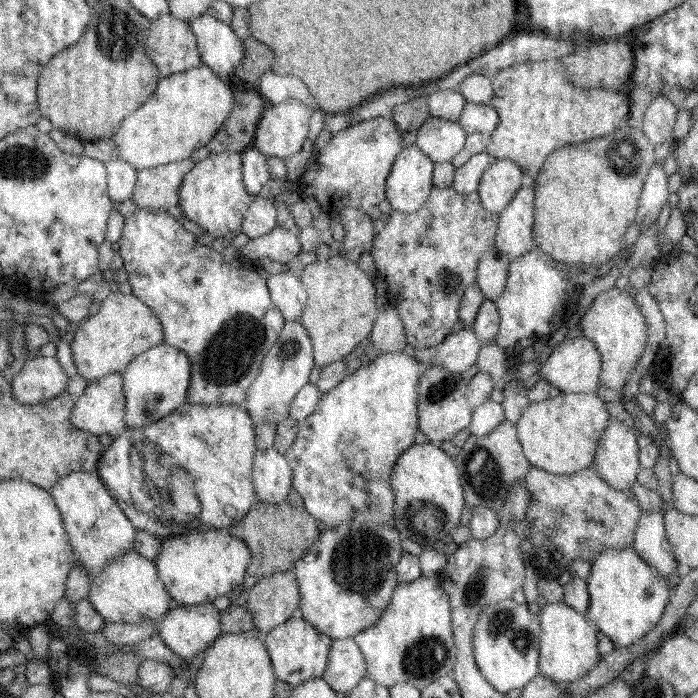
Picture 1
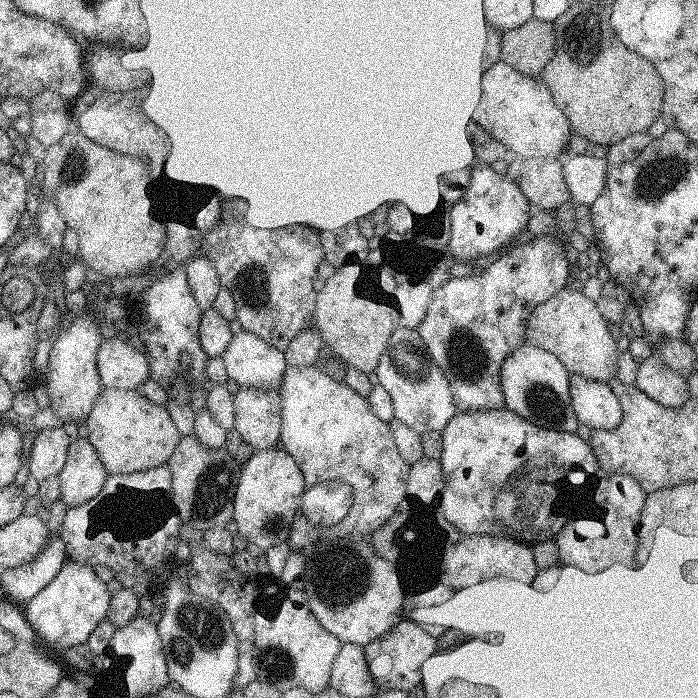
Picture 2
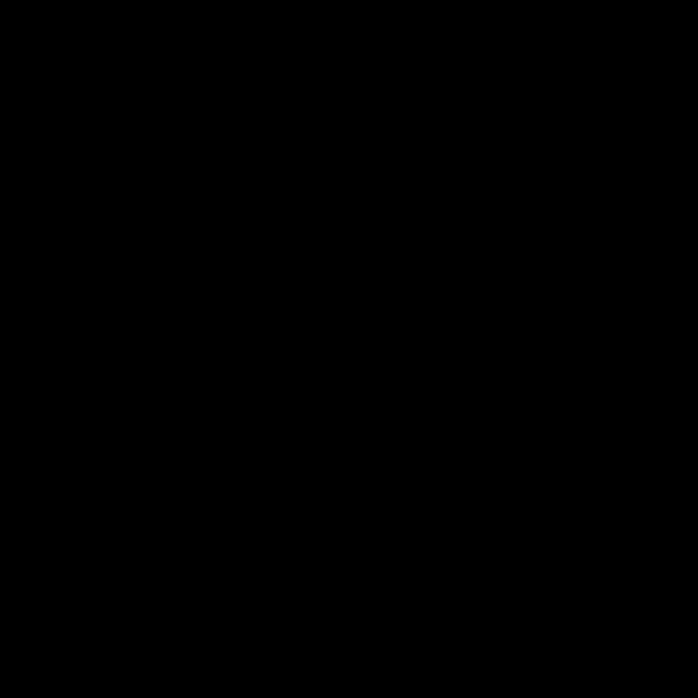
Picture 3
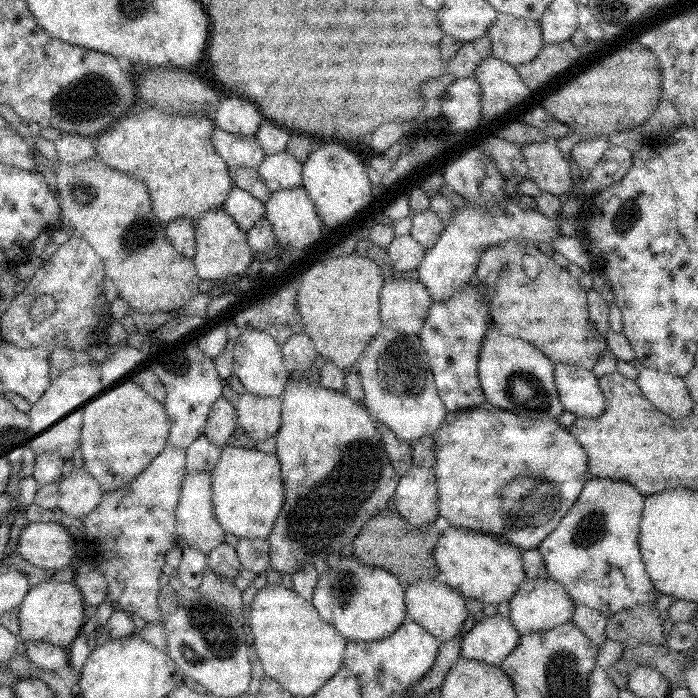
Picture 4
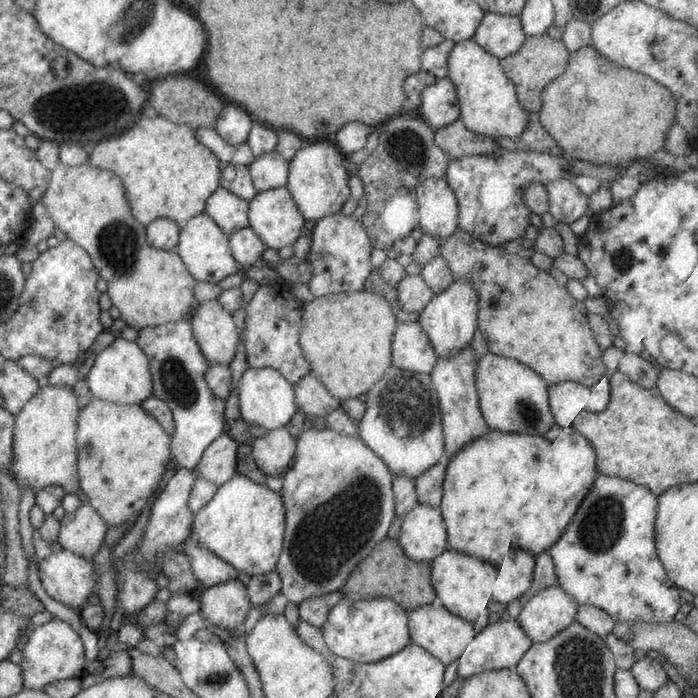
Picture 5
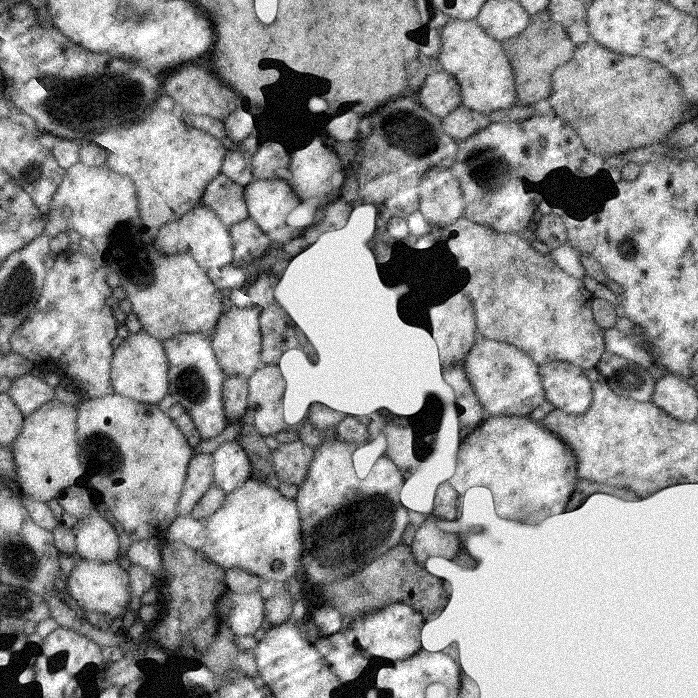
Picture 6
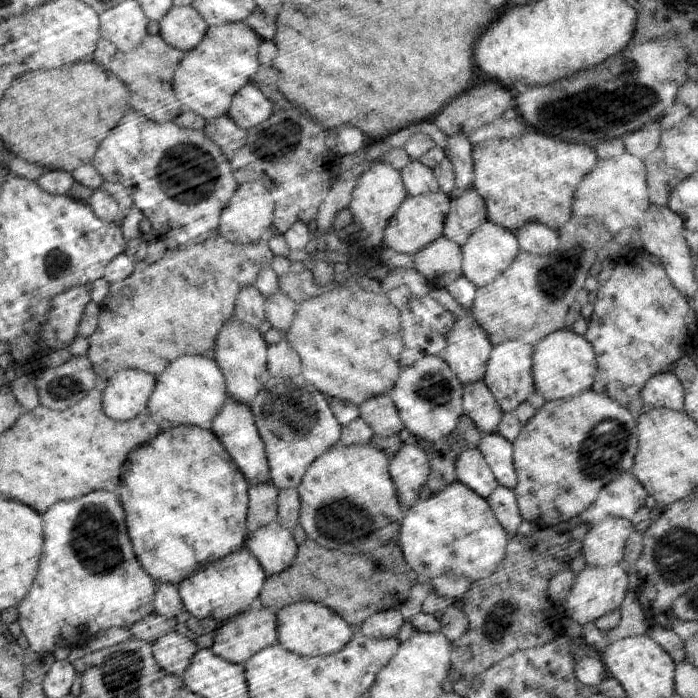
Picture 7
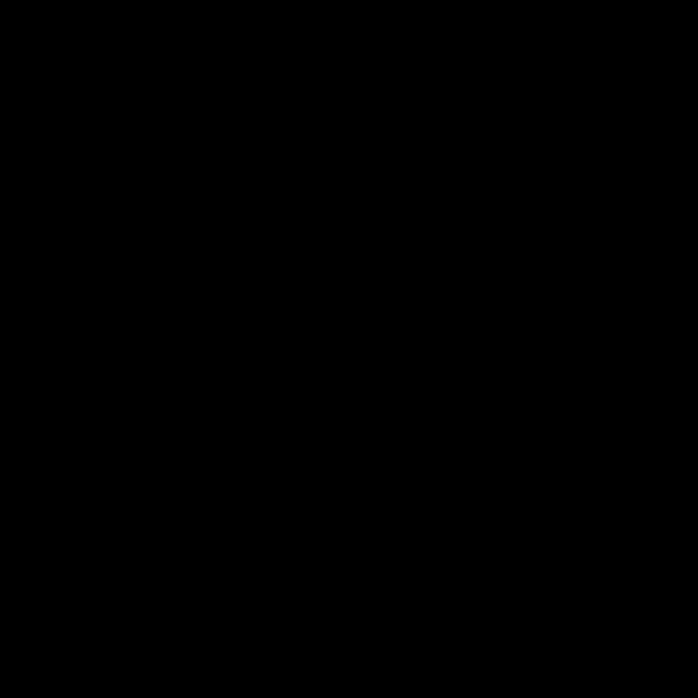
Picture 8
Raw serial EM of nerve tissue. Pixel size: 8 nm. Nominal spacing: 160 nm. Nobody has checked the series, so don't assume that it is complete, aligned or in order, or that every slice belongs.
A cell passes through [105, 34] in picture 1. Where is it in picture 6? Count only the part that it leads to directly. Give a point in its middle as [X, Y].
[617, 103]

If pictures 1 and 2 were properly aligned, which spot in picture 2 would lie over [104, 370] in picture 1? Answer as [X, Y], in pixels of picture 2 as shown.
[593, 370]

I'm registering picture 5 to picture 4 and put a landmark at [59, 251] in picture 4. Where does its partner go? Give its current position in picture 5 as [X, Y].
[42, 247]

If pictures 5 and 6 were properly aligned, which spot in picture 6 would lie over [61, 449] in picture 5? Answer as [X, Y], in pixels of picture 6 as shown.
[76, 446]

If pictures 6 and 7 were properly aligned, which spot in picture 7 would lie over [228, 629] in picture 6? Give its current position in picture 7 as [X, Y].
[477, 621]

